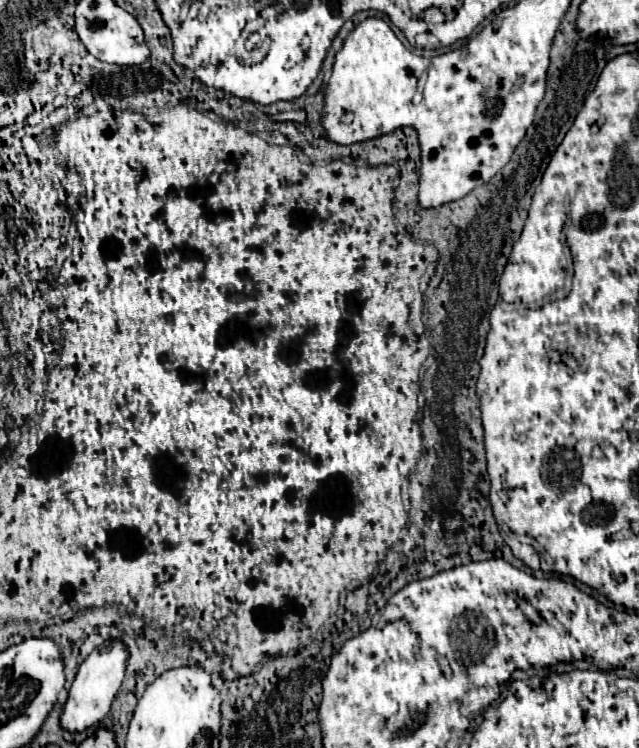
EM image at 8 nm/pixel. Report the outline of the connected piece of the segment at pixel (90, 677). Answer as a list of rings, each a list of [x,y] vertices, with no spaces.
[[[106,640],[80,664],[80,670],[72,682],[72,688],[68,692],[68,700],[66,700],[64,712],[62,712],[62,726],[66,730],[82,732],[82,730],[90,728],[92,724],[100,722],[110,712],[110,704],[114,702],[114,698],[122,686],[128,658],[130,658],[130,654],[122,640]]]

